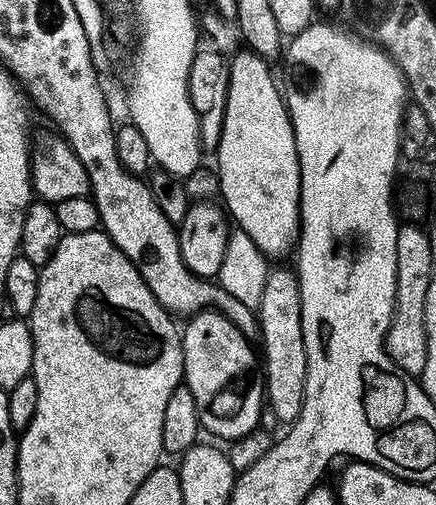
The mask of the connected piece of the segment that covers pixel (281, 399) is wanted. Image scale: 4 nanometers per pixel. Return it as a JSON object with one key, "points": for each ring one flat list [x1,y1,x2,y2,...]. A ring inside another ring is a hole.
{"points":[[278,268,269,273,262,295,256,300,258,325,262,328,260,347,266,355,266,384,264,396,268,408,286,426,302,413,304,386,306,385,306,347,302,333,302,299,298,289,298,278,293,271]]}

